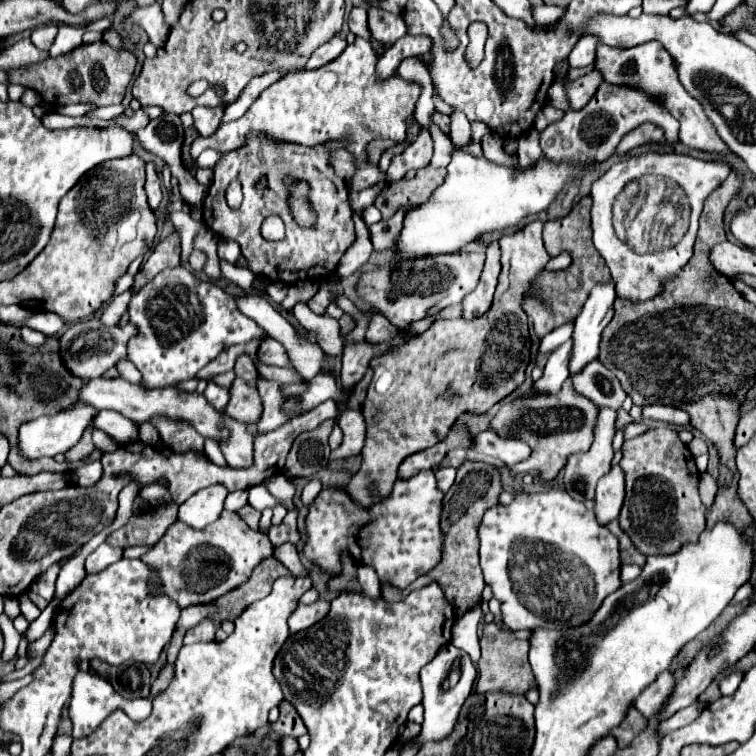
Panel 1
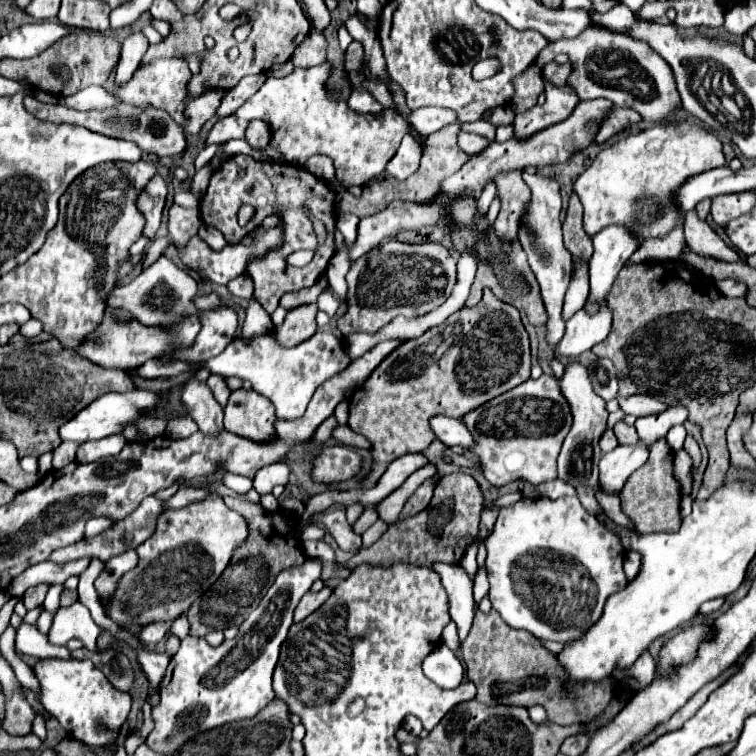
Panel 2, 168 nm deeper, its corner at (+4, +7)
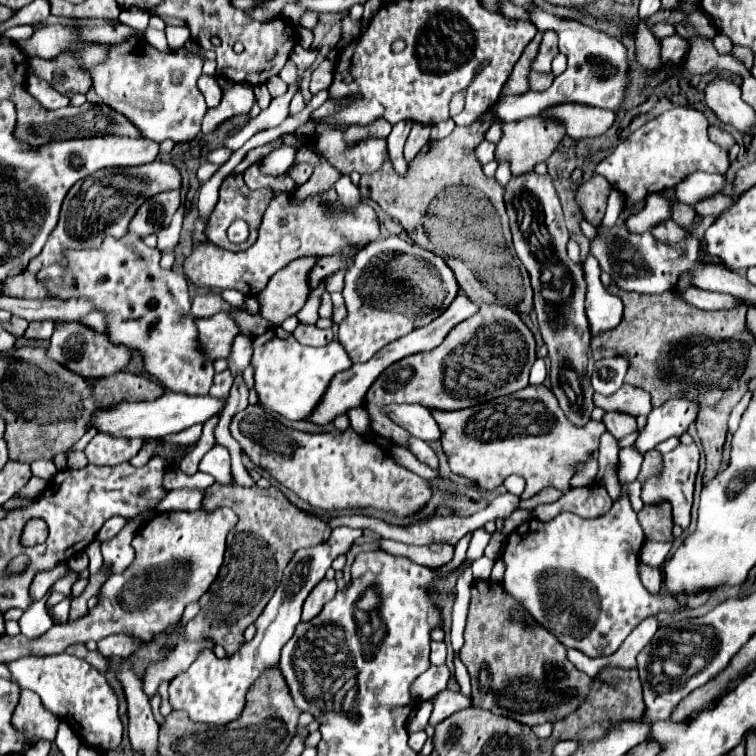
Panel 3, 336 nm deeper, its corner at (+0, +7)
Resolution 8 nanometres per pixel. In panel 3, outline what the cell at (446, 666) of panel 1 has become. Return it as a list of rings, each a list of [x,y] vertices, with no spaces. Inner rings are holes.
[[[432,665],[426,673],[422,673],[416,679],[416,685],[412,685],[412,695],[418,699],[428,699],[432,693],[440,693],[440,689],[446,689],[450,681],[450,669],[448,665]]]

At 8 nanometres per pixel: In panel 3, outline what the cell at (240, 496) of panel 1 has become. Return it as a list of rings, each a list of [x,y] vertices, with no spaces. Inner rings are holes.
[[[112,517],[112,519],[108,519],[108,521],[102,525],[102,529],[98,531],[98,541],[102,543],[102,541],[112,539],[114,535],[118,535],[118,533],[124,529],[124,523],[126,523],[126,521],[128,521],[126,517]]]

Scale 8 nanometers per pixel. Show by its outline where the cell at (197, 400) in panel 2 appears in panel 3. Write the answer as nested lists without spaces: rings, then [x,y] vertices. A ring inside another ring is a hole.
[[[132,233],[114,239],[108,237],[100,249],[82,249],[68,251],[68,267],[62,271],[58,265],[50,265],[38,273],[40,281],[46,281],[52,297],[92,297],[98,311],[108,313],[108,335],[112,341],[132,347],[144,355],[146,371],[156,375],[166,389],[174,393],[186,395],[208,395],[214,367],[212,359],[204,357],[196,345],[196,325],[190,313],[190,297],[188,297],[188,281],[178,271],[160,269],[160,253],[142,243],[140,237],[132,237]]]

